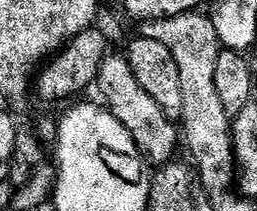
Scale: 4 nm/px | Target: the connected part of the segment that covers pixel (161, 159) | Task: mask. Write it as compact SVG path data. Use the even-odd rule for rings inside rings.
M110 53L103 59L98 70L96 91L102 94L101 102L105 110L110 111L112 117L116 117L120 125L124 125L124 129L128 129L136 149L151 168L160 168L177 156L174 154L177 153L178 147L180 151L180 131L175 120L169 119L160 109L160 105L156 105L156 101L148 97L148 93L144 93L140 81L136 81L132 74L132 65L128 65L125 54Z

